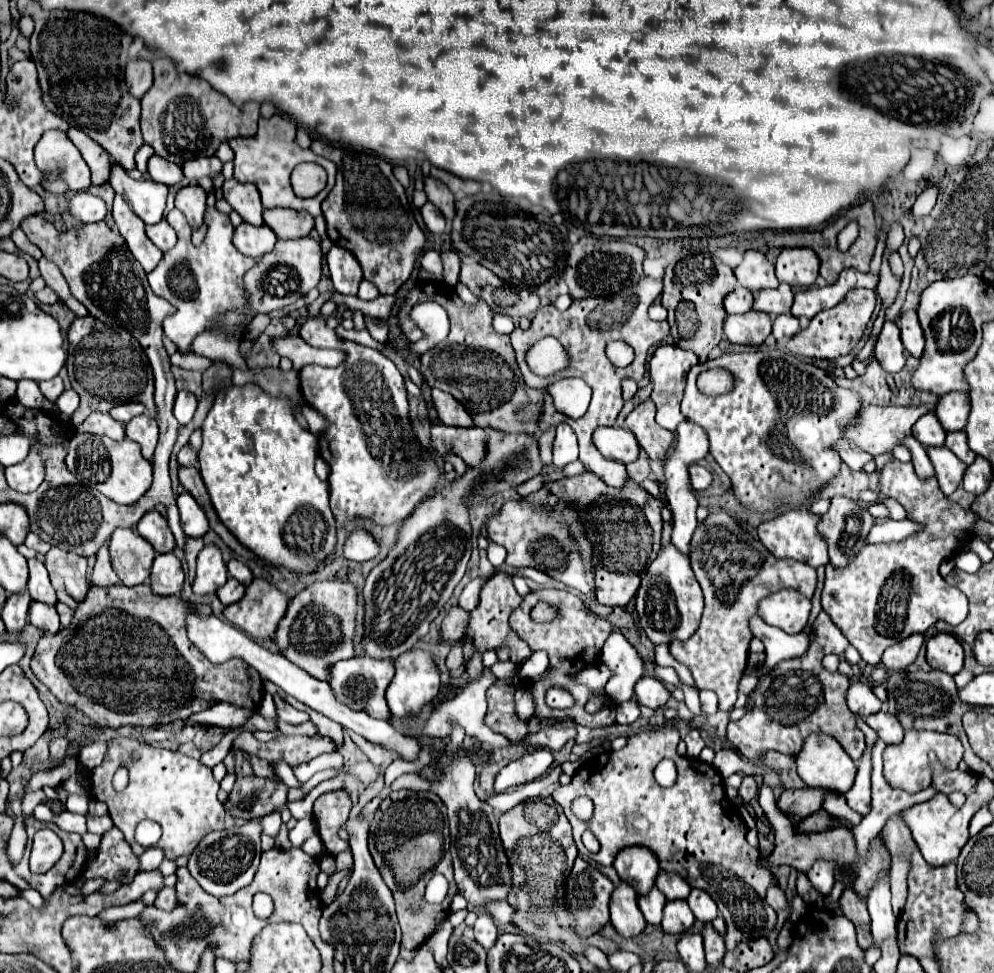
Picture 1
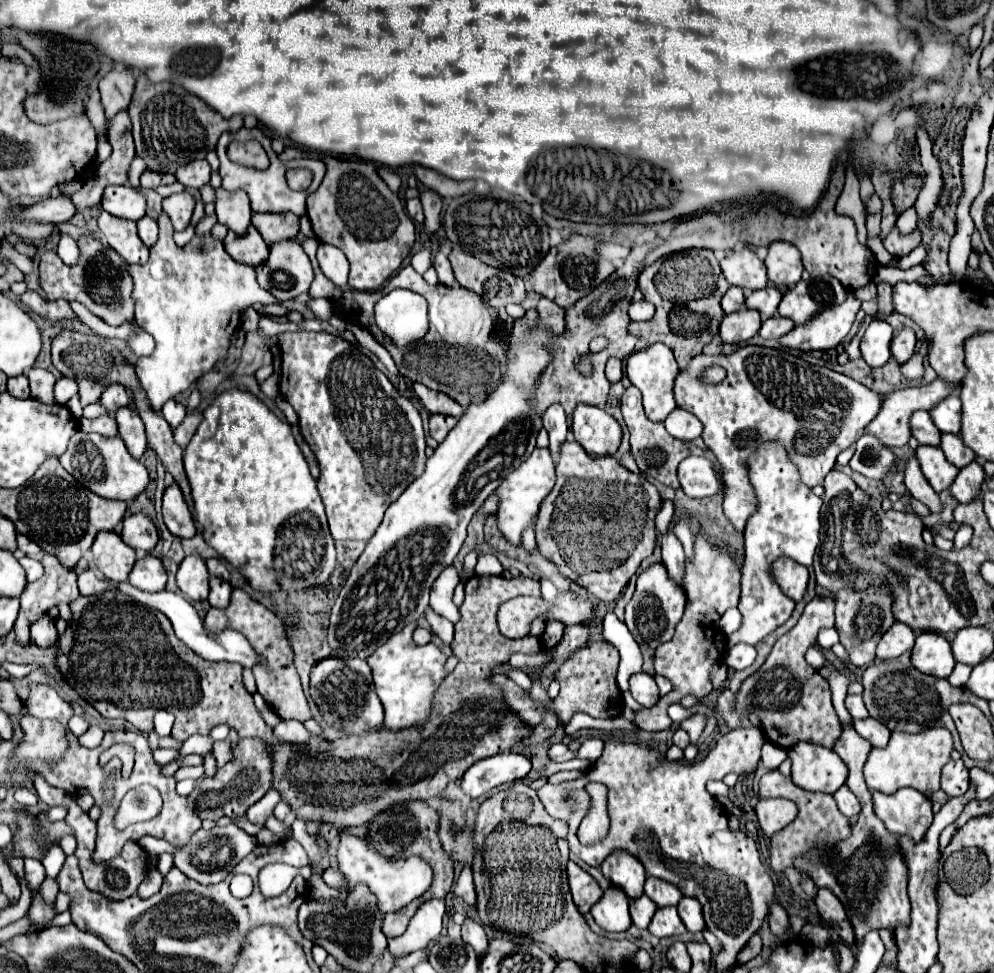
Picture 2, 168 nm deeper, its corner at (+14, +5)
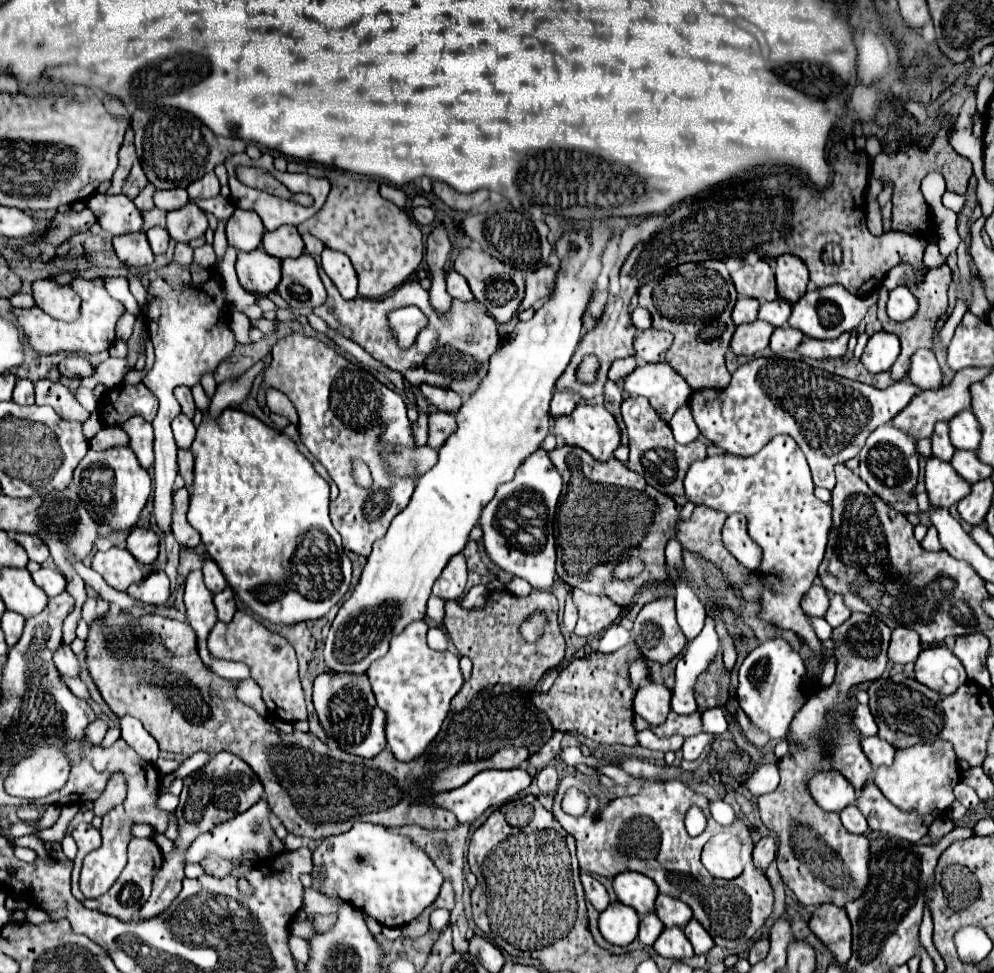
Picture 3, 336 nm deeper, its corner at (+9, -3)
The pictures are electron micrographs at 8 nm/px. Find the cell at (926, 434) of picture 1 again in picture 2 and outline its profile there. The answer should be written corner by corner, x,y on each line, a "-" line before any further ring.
920,410
920,412
916,412
916,416
912,416
912,436
920,444
938,446
942,432
936,428
936,424
930,418
930,414
924,412
924,410

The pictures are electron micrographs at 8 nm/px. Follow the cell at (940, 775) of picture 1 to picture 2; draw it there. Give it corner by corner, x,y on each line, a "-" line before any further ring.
962,760
958,762
948,762
942,768
942,790
948,796
962,796
968,790
968,768
964,766

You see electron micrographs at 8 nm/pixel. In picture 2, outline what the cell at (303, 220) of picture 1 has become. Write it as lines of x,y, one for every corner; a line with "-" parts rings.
292,212
254,214
252,226
260,232
264,242
268,242
268,246
270,246
280,240
292,240
298,234
298,216

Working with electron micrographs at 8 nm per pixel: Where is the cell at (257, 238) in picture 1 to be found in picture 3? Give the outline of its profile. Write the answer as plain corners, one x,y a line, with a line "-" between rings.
255,248
253,252
239,252
237,276
245,290
269,294
281,280
281,260
269,256
263,248

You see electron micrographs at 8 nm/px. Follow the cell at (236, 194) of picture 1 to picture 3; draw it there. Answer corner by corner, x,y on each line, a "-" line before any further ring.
235,208
233,216
227,220
227,240
231,246
243,252
251,252
261,244
263,224
257,212

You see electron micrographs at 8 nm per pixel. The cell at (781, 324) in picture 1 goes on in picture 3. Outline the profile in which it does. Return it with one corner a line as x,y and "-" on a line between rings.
781,326
781,328
775,328
773,330
773,336
771,336
771,344
769,348
773,352
785,352
785,350
795,350
801,342
803,334
797,332
795,328
789,328
789,326

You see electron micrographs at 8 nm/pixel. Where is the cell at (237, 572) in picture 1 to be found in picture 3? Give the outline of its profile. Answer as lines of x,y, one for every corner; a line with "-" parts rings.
205,560
203,574
205,574
205,584
207,584
207,588
213,594
217,594
217,592
221,592
221,590
227,588
227,580
225,580
223,572
219,570
219,566
213,560

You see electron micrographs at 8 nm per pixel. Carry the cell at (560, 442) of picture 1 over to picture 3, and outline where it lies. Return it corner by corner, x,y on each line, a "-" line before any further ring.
555,392
553,400
551,400
551,416
567,416
571,414
581,402
581,396
577,396
575,392

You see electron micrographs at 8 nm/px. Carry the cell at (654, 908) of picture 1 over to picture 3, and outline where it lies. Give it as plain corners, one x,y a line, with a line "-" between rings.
651,912
651,914
647,914
647,916
643,916
641,918
641,926
639,926
639,940
643,942
643,944
653,944
657,938
659,938
659,934
663,932
663,924
661,924
661,920
657,920
657,914
655,912

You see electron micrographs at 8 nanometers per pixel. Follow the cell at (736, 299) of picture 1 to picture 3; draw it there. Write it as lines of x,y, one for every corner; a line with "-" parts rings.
739,298
735,308
733,308
733,322
743,324
743,322
753,322
757,318
759,310
759,300
753,298

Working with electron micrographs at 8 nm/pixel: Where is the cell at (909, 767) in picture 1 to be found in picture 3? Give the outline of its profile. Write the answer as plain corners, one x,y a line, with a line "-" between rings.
935,740
933,744
917,744
895,752
895,762
891,766
881,766
875,770
873,782
901,810
921,812
925,824
931,824
937,816
943,816
945,810
955,800
953,786
961,778
957,766
957,754
947,740

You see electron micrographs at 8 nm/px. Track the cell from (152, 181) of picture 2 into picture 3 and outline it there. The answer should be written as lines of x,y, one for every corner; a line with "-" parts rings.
173,188
173,190
157,190
153,194
153,200
155,200
155,206
169,212
169,210
177,210
181,206
185,206
189,202
189,196
187,196
187,190
183,188

